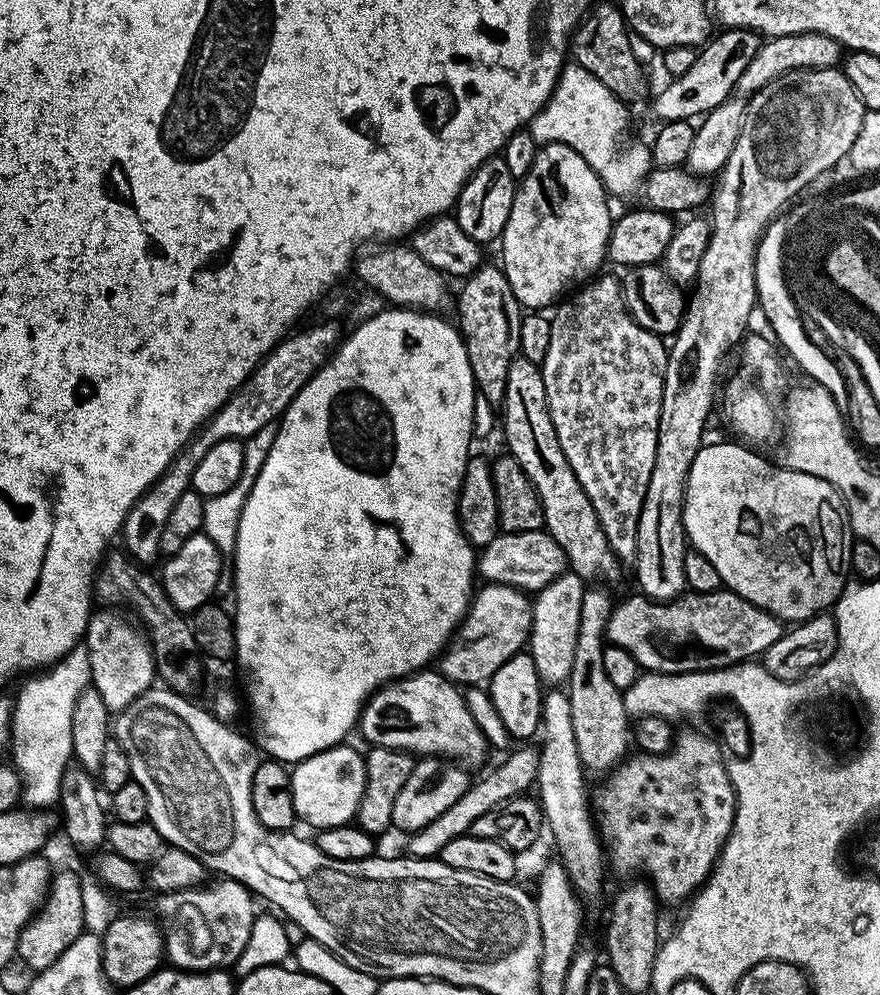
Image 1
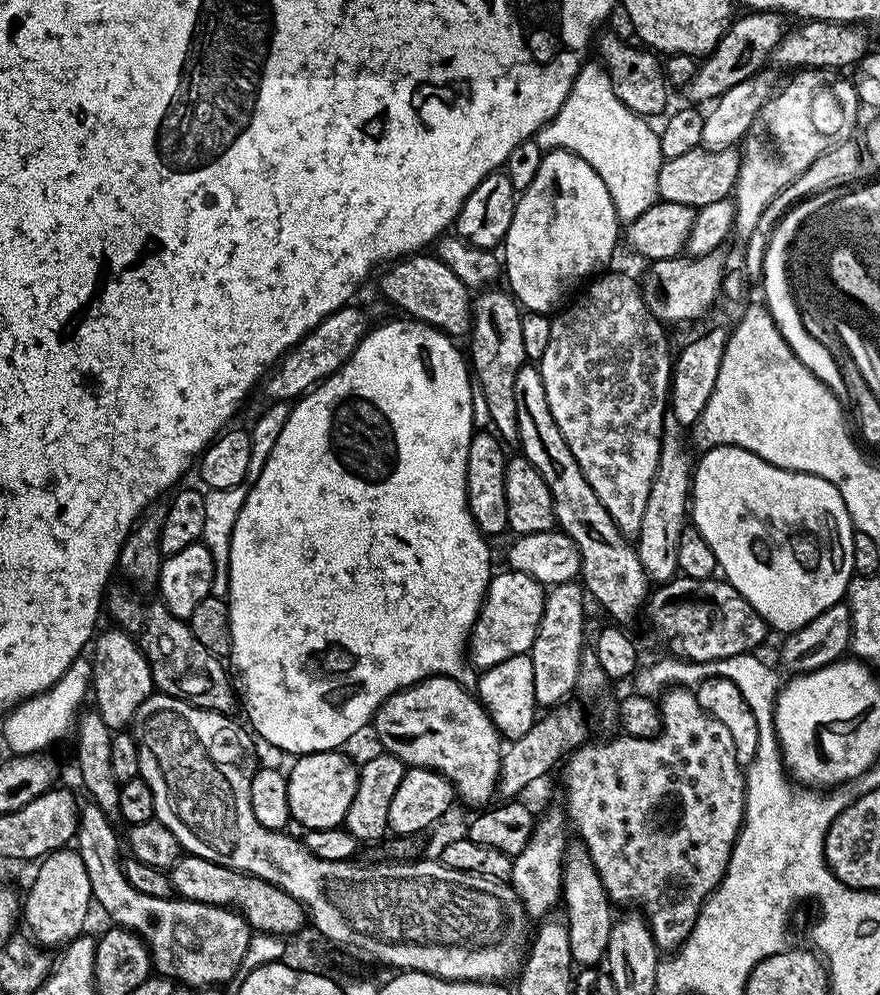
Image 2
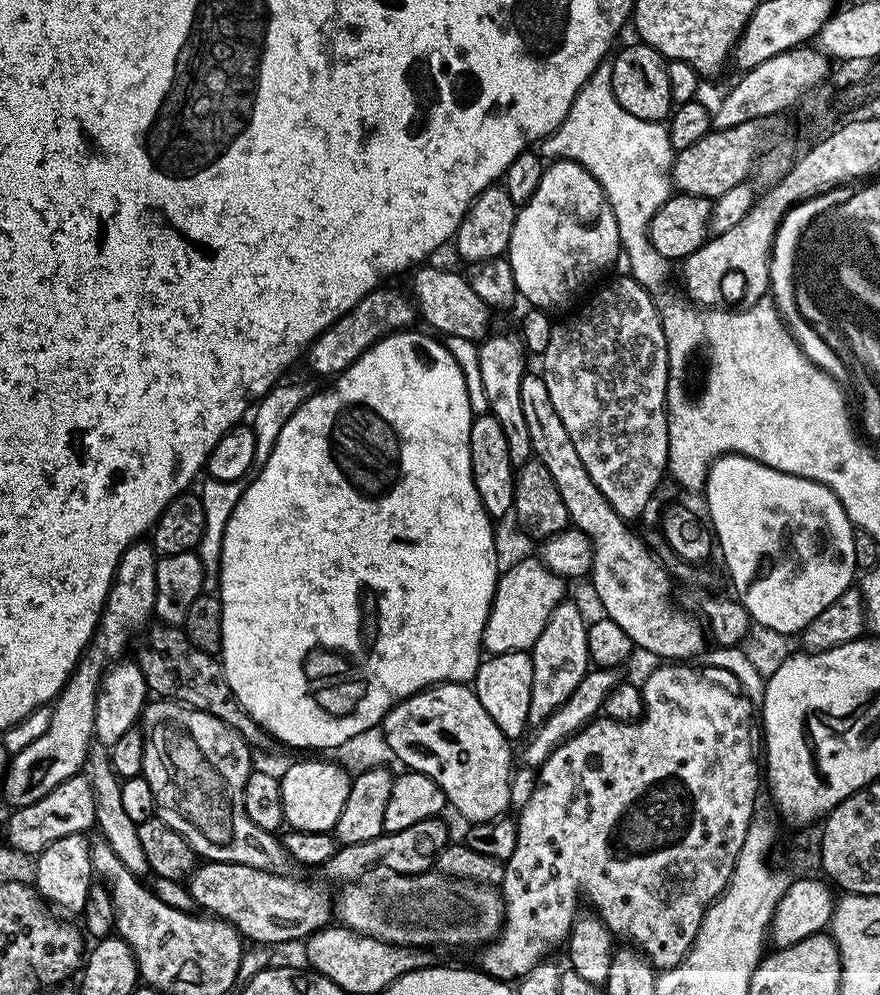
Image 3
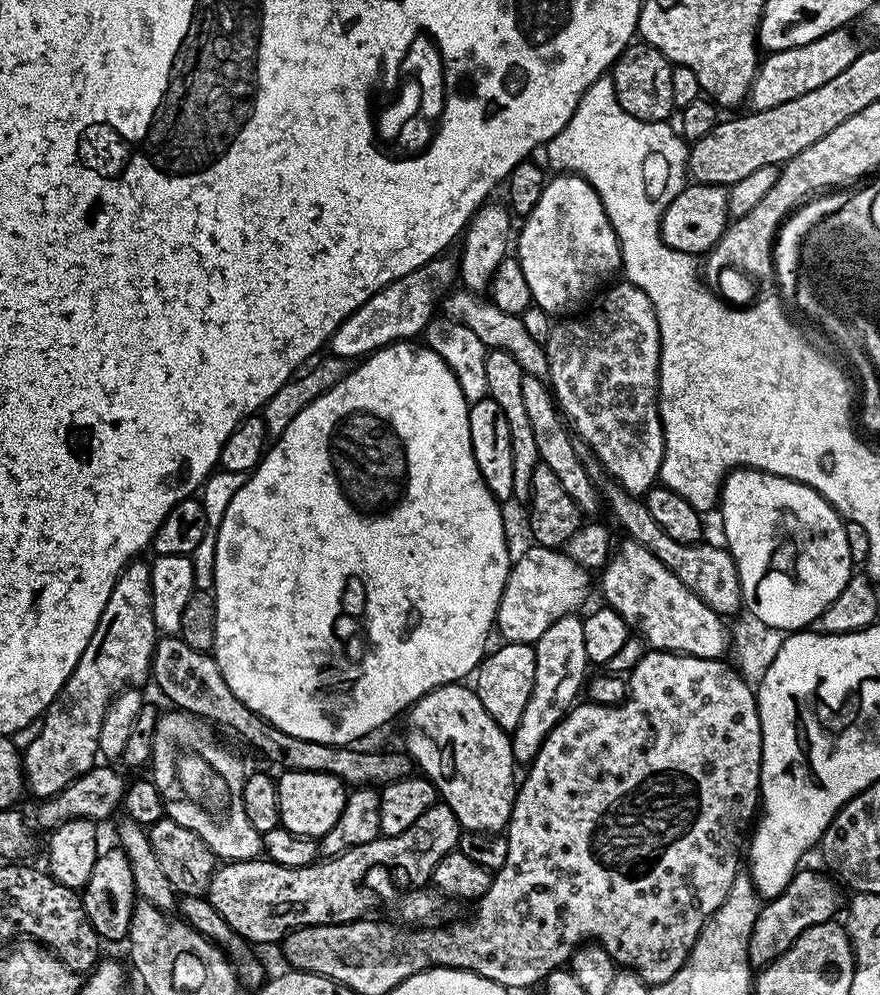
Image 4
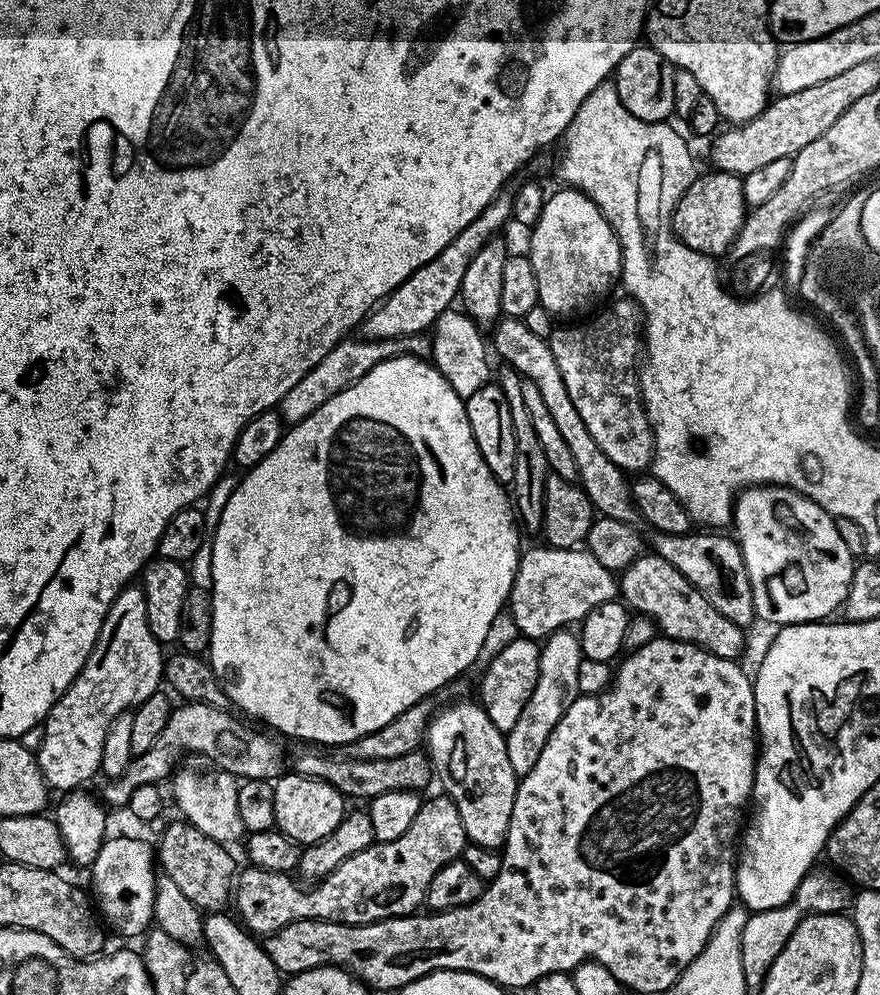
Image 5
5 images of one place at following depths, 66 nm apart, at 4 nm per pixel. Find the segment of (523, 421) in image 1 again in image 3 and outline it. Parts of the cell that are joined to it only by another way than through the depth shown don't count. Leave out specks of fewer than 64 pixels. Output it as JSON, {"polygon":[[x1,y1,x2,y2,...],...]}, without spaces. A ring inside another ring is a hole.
{"polygon":[[526,374,522,378,522,411,530,432,533,457,550,470,558,486,558,494,562,494,562,502,566,502,569,521,592,540,590,581,596,591,596,600,604,611,601,613,618,622,639,651,641,648,652,656,661,656,661,661,688,662,691,656,700,651,703,653,704,640,706,644,703,623,695,615,687,616,672,605,674,580,667,567,648,553,647,546,628,529,631,528,629,521,618,515,610,502,606,502,602,490,598,490,590,474,586,474,586,466,582,466,582,458,578,458,578,450,574,450,570,434,566,434,566,426,562,426,562,418,558,418,554,402,550,402,543,375]]}

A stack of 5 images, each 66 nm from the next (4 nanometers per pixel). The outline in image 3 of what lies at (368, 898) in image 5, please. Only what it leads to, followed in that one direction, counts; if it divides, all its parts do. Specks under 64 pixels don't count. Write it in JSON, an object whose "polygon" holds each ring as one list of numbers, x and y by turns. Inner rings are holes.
{"polygon":[[443,819,417,822,407,830,385,832,383,836,370,842,345,844,337,847,336,853,329,858,326,871,339,882,356,882,367,874,371,868,389,868,389,873,401,876,416,876,419,872,429,871,435,865,438,854,450,843,448,828],[210,860,197,863,191,876,187,877,186,887,197,909,234,925,245,941,253,940,256,944,304,942,320,929,329,927,331,920,328,919,333,919,334,904,318,885,288,875]]}

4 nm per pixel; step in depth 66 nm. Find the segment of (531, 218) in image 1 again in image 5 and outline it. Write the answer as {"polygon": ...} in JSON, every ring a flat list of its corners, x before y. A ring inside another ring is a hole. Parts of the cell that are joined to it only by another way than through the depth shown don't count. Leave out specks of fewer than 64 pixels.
{"polygon":[[567,186,559,190,545,199,542,214,530,230,526,255,538,278,538,298,543,308,554,318,576,318,591,313,592,303,602,299,615,284,617,287,622,272,620,240,589,196]]}

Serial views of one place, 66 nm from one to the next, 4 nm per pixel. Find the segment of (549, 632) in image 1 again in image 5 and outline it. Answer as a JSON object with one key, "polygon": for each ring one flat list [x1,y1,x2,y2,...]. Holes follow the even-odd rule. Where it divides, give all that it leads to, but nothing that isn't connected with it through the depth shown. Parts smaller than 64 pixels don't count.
{"polygon":[[575,631,553,632,543,641,538,666,538,686,534,686,534,694,530,694,530,702,526,702,514,730,506,733,506,754,510,754,510,766,514,766,517,777,523,778,530,774,530,770,534,770,554,726,558,726,562,714,566,714,576,697,581,695,578,668,583,661,584,652,580,648,580,637]]}

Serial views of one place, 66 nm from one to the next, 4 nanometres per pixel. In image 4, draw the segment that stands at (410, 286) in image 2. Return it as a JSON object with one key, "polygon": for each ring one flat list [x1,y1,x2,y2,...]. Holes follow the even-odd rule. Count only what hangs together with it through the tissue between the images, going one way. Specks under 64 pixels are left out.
{"polygon":[[465,288,455,289,447,293,443,299,443,315,460,322,466,328,470,328,482,340,488,350,509,352,514,358,514,362,518,362,518,366,522,366,525,376,547,377,548,355,544,352,544,346,534,342,534,338,526,331,526,326,522,325,520,317,498,310,491,301,484,300,482,302,480,300,483,299]]}

